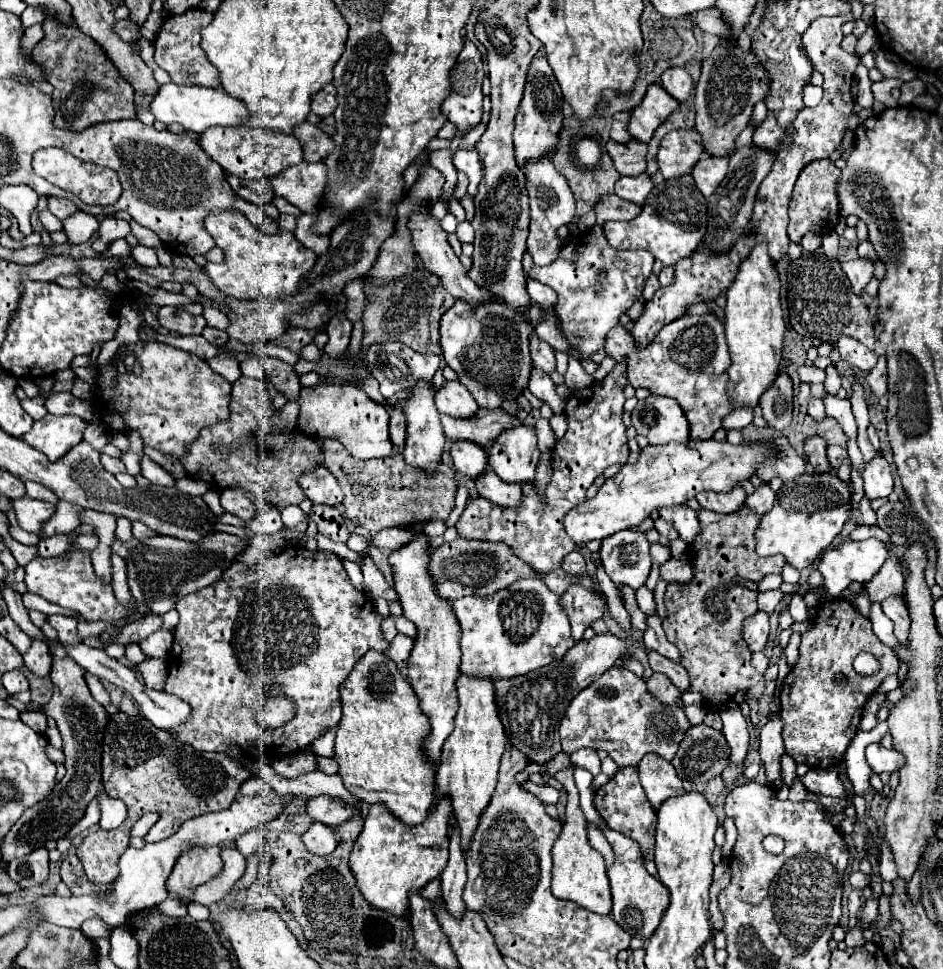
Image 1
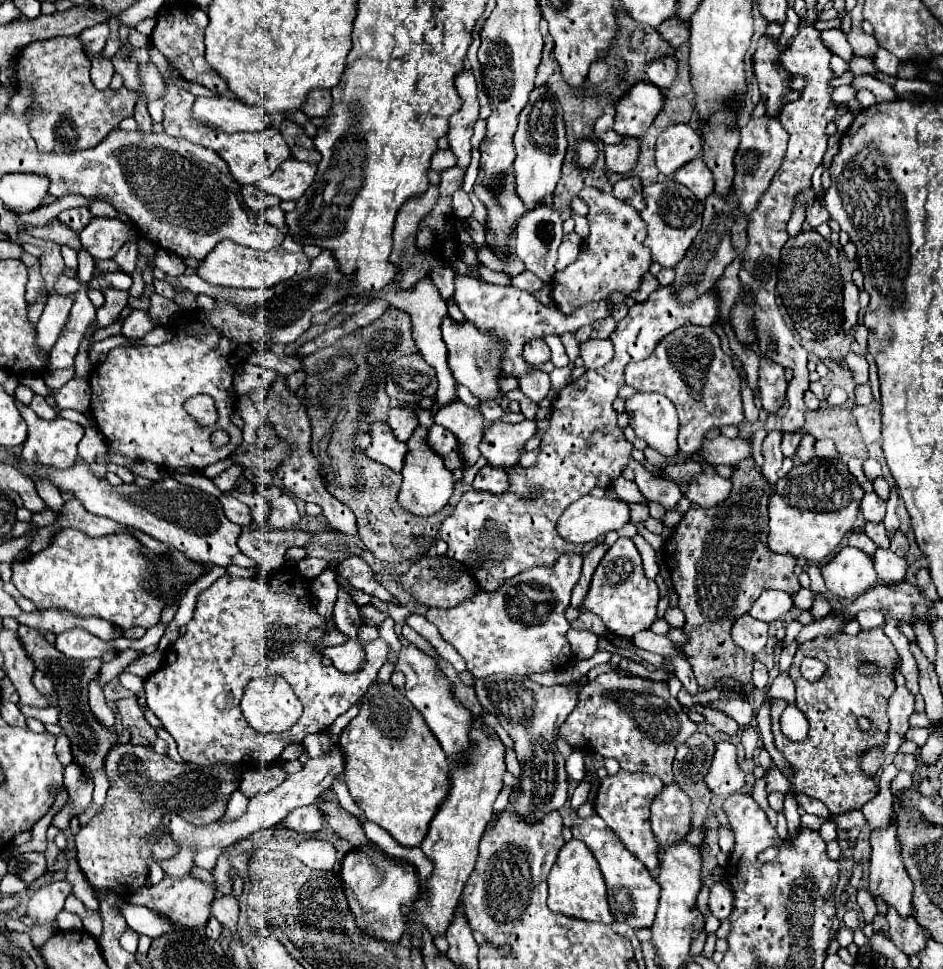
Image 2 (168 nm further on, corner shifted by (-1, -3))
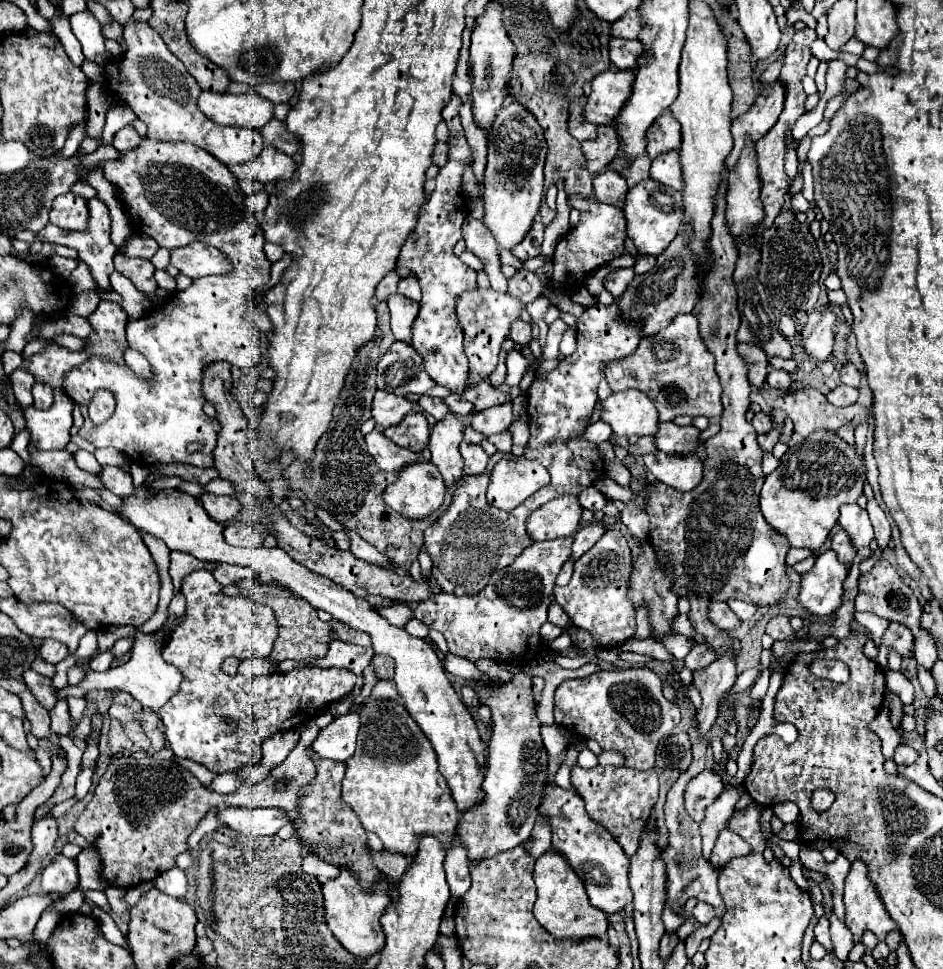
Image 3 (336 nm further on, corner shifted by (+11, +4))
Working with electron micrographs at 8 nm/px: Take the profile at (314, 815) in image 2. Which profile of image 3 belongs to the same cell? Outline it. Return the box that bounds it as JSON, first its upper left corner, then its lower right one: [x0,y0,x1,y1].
[218,808,288,840]

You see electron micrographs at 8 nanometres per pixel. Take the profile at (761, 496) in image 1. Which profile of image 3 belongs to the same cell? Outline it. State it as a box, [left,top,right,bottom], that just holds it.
[752,412,772,434]

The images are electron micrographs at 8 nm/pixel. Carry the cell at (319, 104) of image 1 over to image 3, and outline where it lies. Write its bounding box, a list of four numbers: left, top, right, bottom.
[256,82,296,104]

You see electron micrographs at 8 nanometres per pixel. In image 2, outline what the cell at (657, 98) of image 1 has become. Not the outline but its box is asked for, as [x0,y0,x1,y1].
[614,81,664,137]

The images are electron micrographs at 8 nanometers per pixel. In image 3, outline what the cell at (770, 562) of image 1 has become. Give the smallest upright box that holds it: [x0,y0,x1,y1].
[646,178,790,658]

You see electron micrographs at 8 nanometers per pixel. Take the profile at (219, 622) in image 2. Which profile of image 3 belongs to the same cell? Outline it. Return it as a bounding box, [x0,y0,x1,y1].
[158,570,356,774]

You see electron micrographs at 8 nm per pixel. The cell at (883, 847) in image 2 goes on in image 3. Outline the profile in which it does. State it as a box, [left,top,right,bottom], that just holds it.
[844,862,896,942]

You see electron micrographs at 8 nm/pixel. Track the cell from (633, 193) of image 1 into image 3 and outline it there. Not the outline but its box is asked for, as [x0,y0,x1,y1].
[592,170,628,208]

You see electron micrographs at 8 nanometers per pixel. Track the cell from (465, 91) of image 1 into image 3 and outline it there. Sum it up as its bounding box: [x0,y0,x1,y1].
[396,96,476,394]

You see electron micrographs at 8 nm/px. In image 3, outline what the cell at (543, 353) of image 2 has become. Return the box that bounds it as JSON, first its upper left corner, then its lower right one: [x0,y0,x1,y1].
[510,320,532,346]

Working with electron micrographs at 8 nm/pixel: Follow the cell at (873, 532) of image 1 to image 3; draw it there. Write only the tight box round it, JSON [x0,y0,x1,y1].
[830,530,856,566]

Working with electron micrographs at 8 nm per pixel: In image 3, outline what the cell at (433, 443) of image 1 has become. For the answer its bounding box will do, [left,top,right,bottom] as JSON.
[384,462,444,520]

